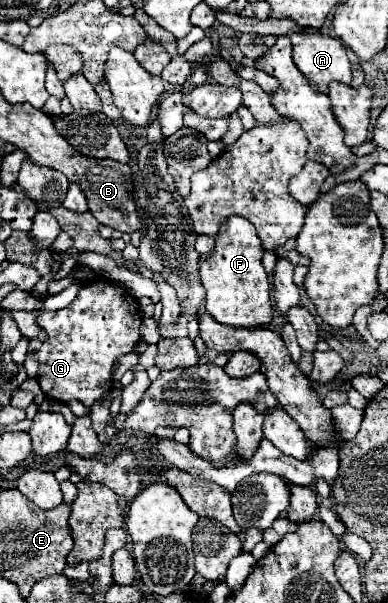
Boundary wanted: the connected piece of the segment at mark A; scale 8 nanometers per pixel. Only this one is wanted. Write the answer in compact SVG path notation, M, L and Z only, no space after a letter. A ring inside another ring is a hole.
M311 31L291 33L289 37L295 65L319 87L319 91L327 93L331 81L351 83L351 63L345 47L337 39Z

